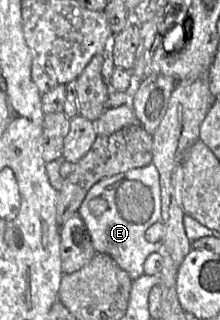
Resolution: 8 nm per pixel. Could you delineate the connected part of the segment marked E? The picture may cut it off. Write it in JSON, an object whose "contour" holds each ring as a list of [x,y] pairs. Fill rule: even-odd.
{"contour":[[[153,163],[100,180],[88,191],[78,213],[88,228],[96,252],[111,256],[133,280],[144,275],[144,263],[147,257],[162,251],[162,241],[151,243],[145,237],[147,229],[162,219],[159,172]],[[95,198],[100,198],[108,204],[107,209],[100,216],[94,216],[90,211],[89,204]]]}

